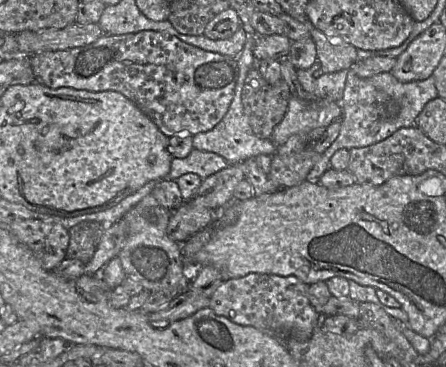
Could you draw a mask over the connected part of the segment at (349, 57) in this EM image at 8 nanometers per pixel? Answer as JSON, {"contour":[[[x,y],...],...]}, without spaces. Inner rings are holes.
{"contour":[[[305,18],[303,21],[310,32],[317,50],[317,61],[321,68],[314,73],[318,78],[322,74],[334,73],[350,67],[357,61],[357,48],[346,42],[335,42],[318,30]]]}

